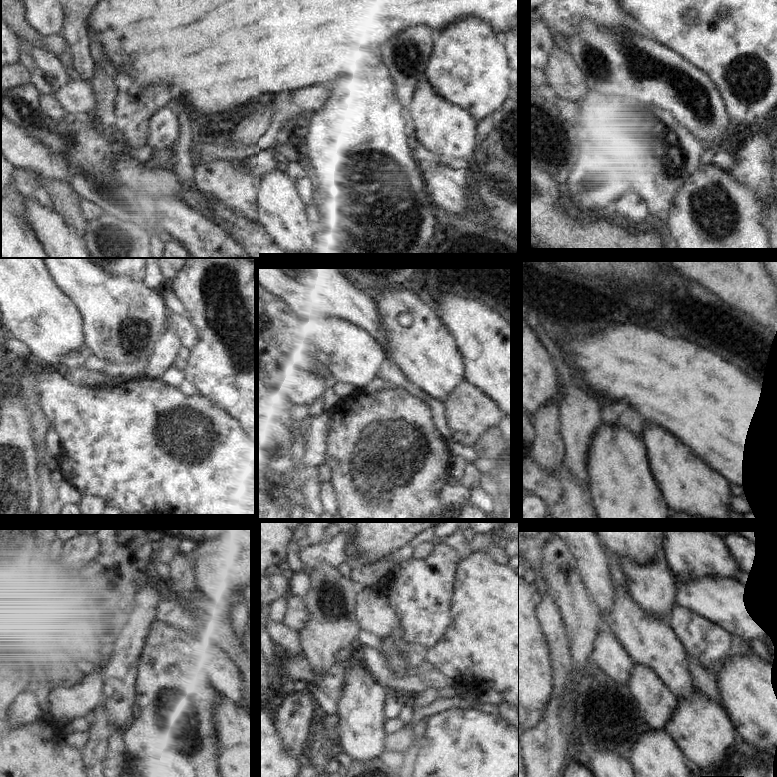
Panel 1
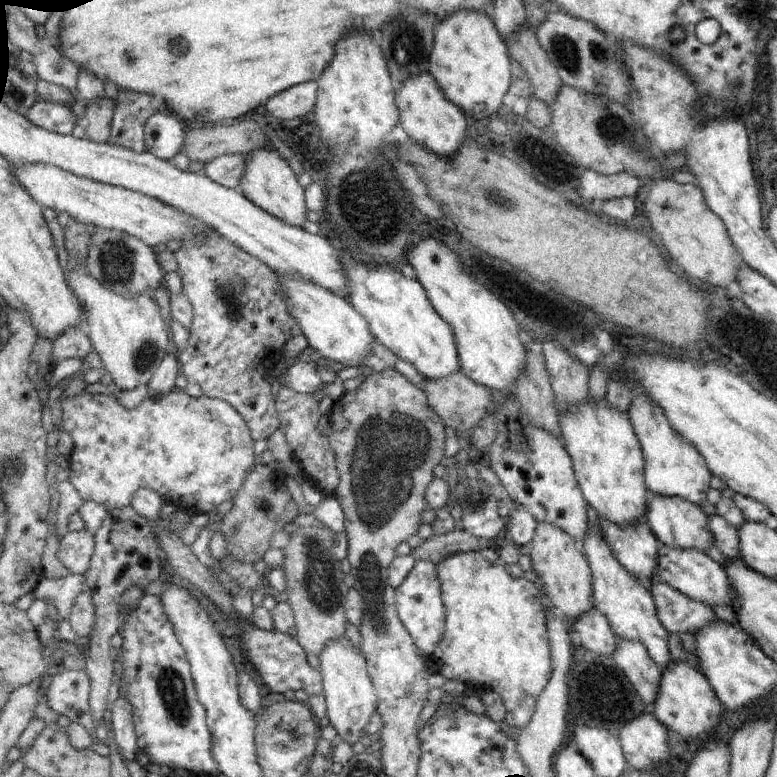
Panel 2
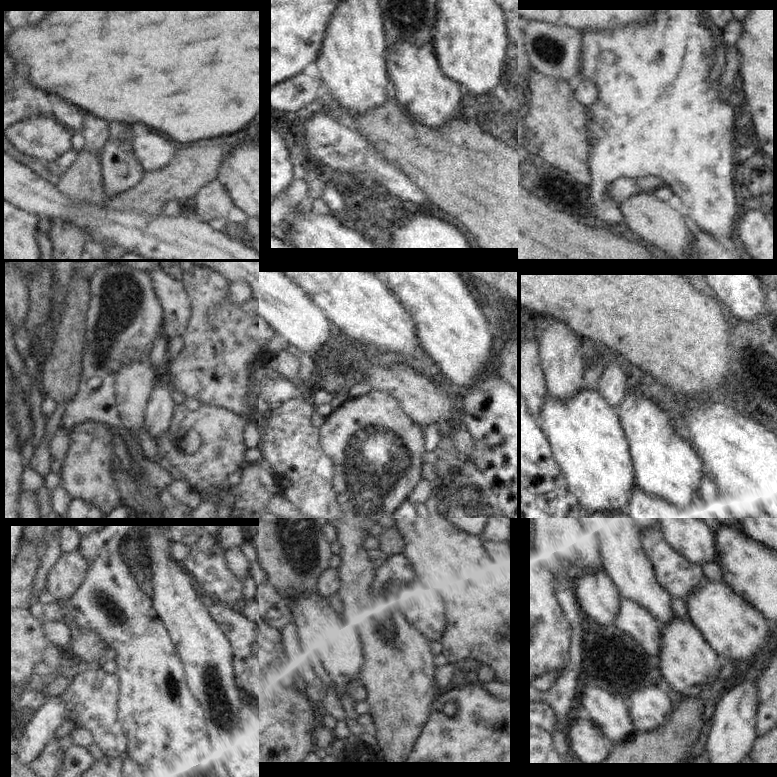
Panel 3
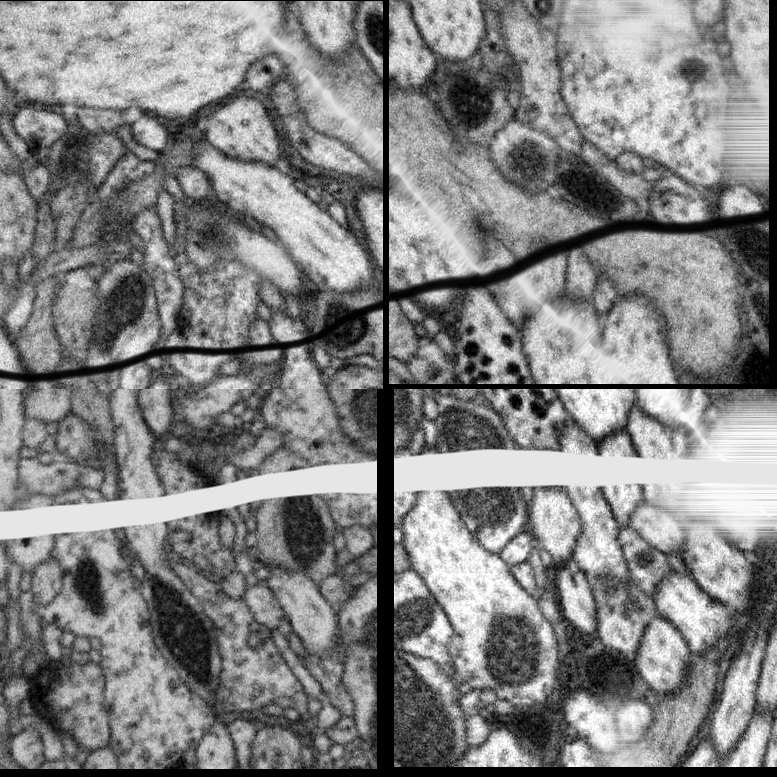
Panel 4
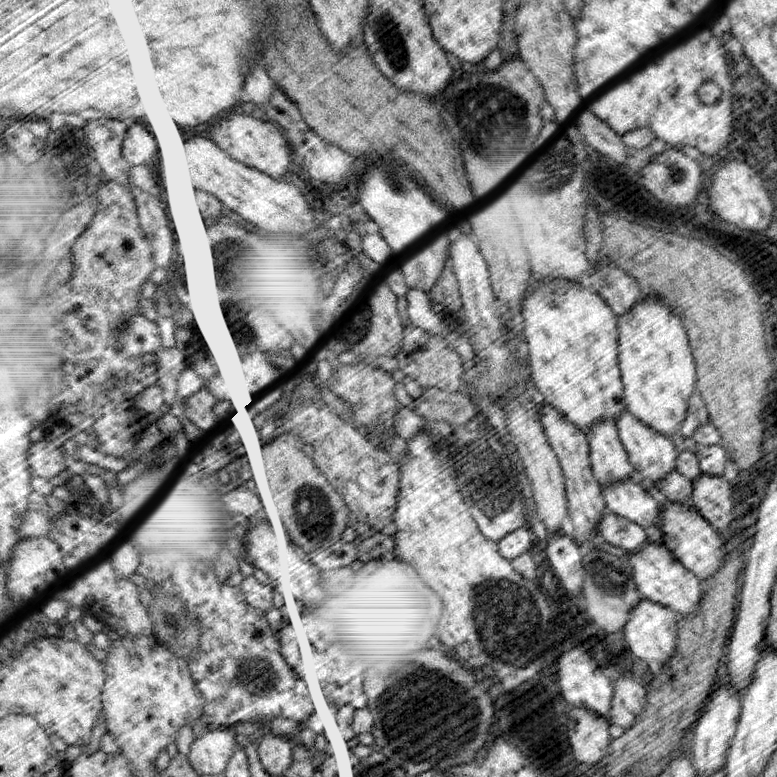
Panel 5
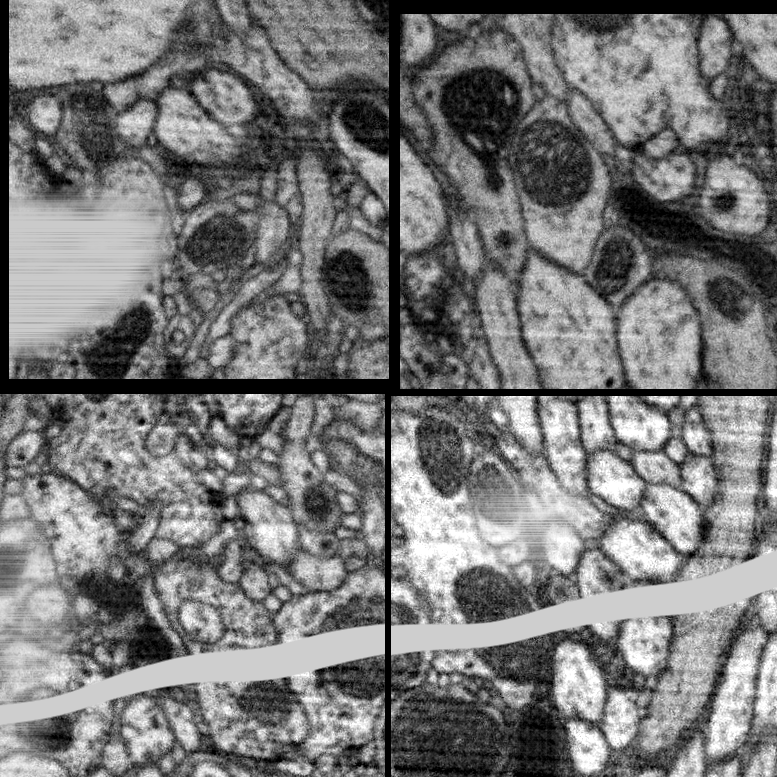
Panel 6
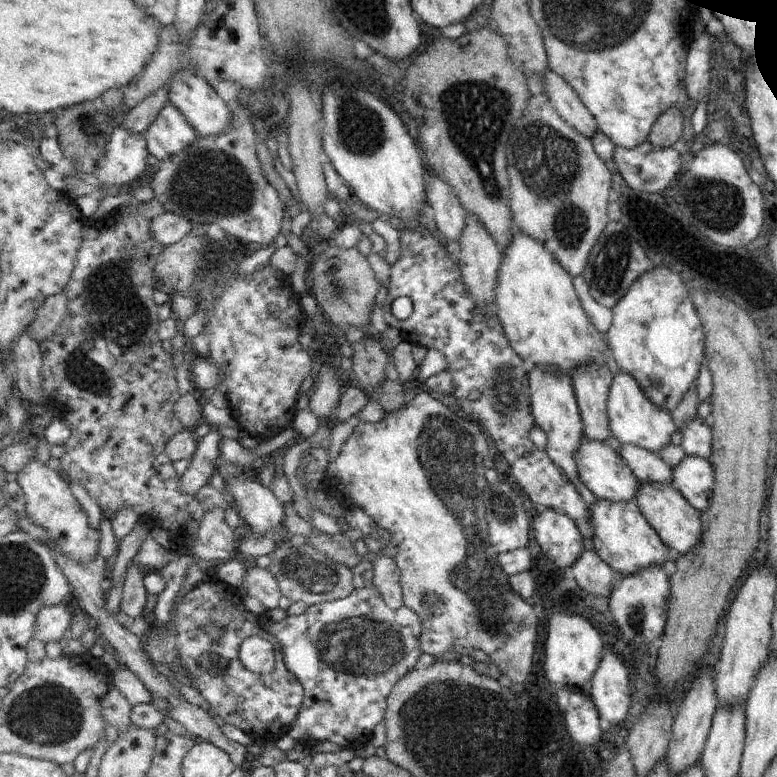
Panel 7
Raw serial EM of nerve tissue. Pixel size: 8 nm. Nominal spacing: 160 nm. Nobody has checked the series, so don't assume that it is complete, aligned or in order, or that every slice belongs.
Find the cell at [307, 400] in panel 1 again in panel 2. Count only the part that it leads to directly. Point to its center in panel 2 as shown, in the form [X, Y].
[303, 377]

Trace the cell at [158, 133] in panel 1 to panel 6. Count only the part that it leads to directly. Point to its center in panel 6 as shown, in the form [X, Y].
[135, 126]

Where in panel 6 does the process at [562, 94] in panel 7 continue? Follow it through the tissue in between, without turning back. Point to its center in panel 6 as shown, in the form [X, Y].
[586, 118]

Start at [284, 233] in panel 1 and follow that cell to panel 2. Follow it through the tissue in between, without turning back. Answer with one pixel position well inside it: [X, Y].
[269, 181]

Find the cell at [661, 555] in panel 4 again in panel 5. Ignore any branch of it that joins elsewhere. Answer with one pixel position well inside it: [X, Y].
[619, 532]

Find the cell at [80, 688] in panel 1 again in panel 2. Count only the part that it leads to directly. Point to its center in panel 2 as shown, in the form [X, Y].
[69, 694]

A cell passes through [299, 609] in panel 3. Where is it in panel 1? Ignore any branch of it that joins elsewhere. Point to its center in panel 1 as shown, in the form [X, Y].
[362, 731]

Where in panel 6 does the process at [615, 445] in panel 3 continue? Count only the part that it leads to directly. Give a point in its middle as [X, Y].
[572, 334]

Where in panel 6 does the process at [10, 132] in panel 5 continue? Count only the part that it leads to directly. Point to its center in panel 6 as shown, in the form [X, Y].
[46, 114]

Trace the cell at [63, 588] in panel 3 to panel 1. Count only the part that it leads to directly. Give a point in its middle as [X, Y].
[80, 552]

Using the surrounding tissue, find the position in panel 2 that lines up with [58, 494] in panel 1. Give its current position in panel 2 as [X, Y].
[65, 492]

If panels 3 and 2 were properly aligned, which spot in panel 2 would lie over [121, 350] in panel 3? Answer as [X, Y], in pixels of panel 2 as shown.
[123, 344]

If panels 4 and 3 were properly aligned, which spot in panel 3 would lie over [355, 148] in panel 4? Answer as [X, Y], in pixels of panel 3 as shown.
[361, 150]

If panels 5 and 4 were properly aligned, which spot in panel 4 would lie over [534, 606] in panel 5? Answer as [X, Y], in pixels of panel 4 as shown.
[538, 620]

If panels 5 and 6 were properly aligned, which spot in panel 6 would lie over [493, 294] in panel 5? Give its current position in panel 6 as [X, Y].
[502, 307]

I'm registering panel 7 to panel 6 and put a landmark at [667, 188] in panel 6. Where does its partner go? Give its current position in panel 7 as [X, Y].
[660, 194]

